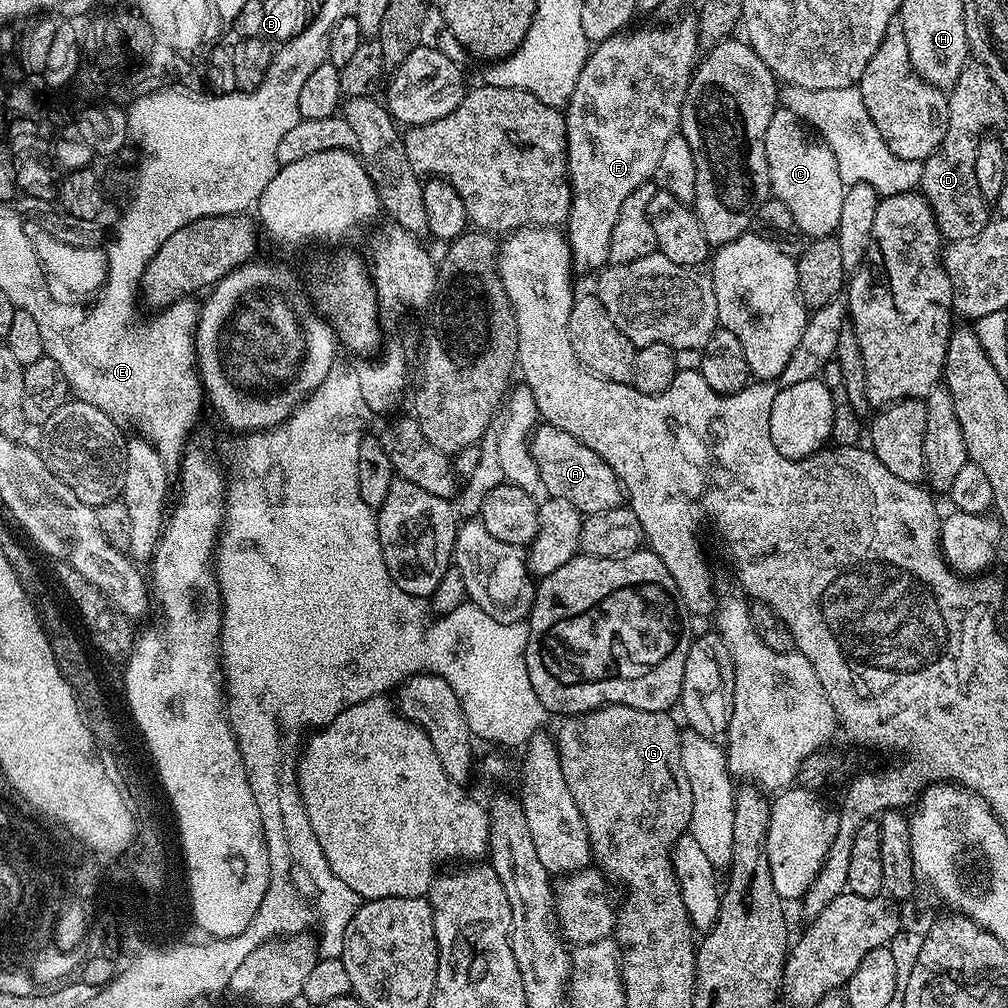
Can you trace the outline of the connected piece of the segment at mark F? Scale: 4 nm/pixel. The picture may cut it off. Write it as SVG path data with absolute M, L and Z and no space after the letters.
M671 22L656 27L660 28L644 28L641 32L625 30L618 36L599 41L589 51L582 74L578 74L574 94L568 99L564 121L568 135L568 185L572 188L572 201L566 221L566 235L572 251L572 267L579 271L581 268L584 272L595 273L609 263L608 247L620 217L622 202L626 202L638 186L649 183L655 177L658 158L666 142L677 135L680 126L682 102L694 71L690 58L698 58L698 34L690 34L688 26L675 28Z

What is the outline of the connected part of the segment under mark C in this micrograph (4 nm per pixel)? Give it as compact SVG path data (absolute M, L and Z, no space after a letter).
M779 107L770 120L766 158L773 197L785 202L799 228L810 238L833 235L839 226L846 185L841 182L833 152L812 137L803 121L788 108Z

